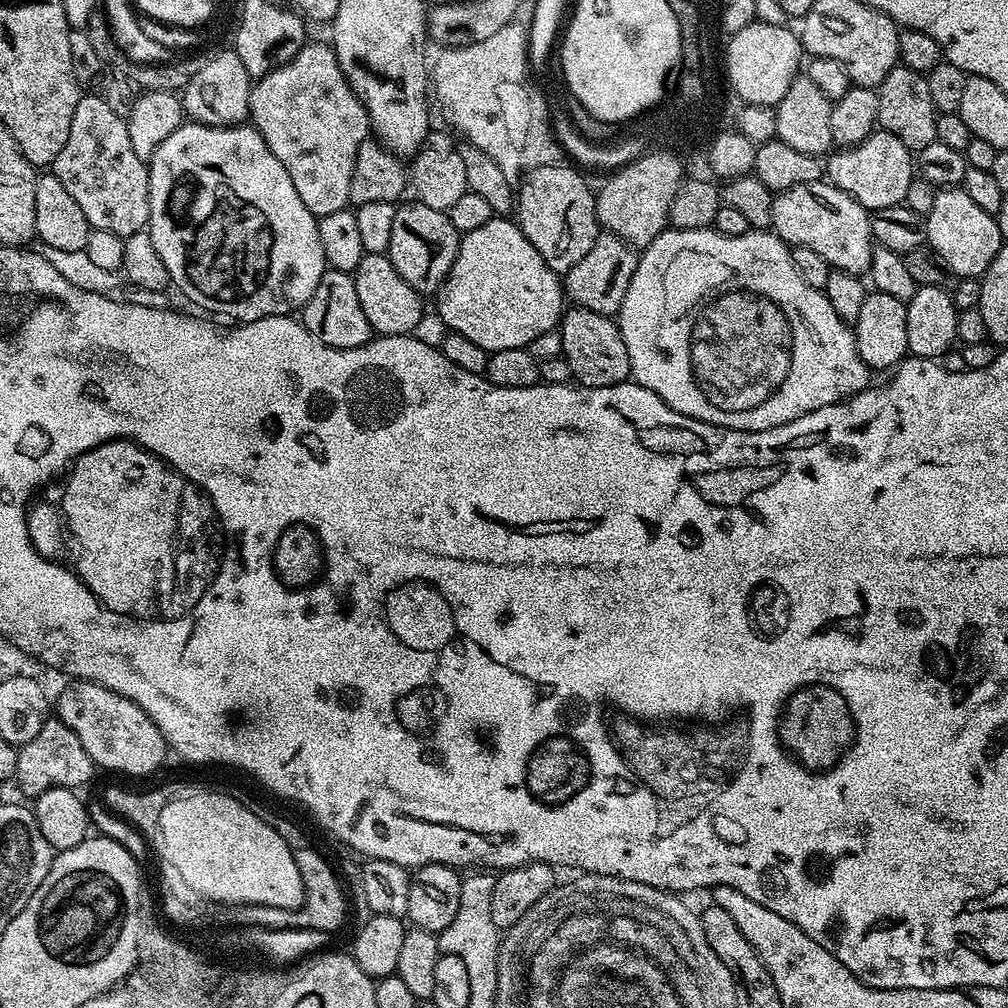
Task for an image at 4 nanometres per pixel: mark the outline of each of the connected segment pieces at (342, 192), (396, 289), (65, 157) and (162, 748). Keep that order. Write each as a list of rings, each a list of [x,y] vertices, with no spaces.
[[[305,43],[290,62],[259,77],[252,85],[248,114],[251,127],[260,132],[266,146],[270,146],[270,154],[274,154],[274,158],[278,158],[278,162],[286,166],[286,174],[290,174],[290,182],[294,182],[298,198],[302,198],[302,203],[312,216],[319,218],[349,207],[354,158],[358,154],[358,146],[369,139],[370,125],[364,105],[354,94],[352,87],[344,81],[331,43]]]
[[[365,254],[362,262],[358,262],[354,273],[354,290],[358,290],[358,302],[366,314],[366,322],[370,322],[376,336],[406,336],[415,333],[418,322],[423,318],[426,305],[423,304],[421,293],[415,292],[394,270],[394,266],[384,254]]]
[[[81,95],[78,106],[74,106],[74,119],[70,121],[70,138],[66,138],[66,146],[62,146],[58,158],[54,158],[50,172],[58,178],[58,182],[62,182],[74,202],[78,202],[82,214],[86,214],[89,229],[110,230],[110,234],[123,237],[147,229],[150,214],[148,164],[134,154],[127,119],[121,113],[110,110],[110,102],[106,102],[103,95]]]
[[[73,679],[60,692],[60,697],[54,700],[55,715],[74,734],[78,734],[78,742],[86,749],[86,754],[94,761],[97,769],[109,768],[112,772],[125,772],[128,776],[148,776],[164,760],[164,755],[169,755],[170,749],[162,738],[158,726],[148,716],[146,710],[142,710],[130,698],[122,698],[122,694],[114,694],[114,690],[106,690],[106,686],[98,686],[93,680]]]

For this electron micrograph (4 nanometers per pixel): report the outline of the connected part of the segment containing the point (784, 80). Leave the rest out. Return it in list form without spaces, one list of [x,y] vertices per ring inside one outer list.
[[[754,22],[742,30],[731,33],[728,44],[728,53],[724,56],[723,67],[728,67],[727,87],[731,89],[736,96],[741,96],[744,104],[757,104],[771,108],[779,104],[782,98],[786,98],[786,90],[796,81],[796,77],[802,68],[800,56],[802,57],[802,45],[799,35],[795,31],[791,32],[791,27],[782,25],[766,25]]]

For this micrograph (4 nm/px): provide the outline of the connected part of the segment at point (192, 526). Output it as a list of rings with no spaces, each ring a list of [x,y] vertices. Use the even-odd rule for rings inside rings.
[[[104,436],[103,442],[88,444],[88,449],[76,452],[76,456],[64,460],[64,465],[56,468],[56,472],[52,472],[52,476],[44,476],[44,480],[40,480],[40,484],[32,484],[32,492],[28,492],[28,496],[24,496],[24,540],[30,541],[32,556],[44,560],[44,564],[60,568],[60,572],[68,572],[72,576],[72,580],[77,580],[80,588],[87,590],[88,596],[92,596],[92,600],[96,600],[96,608],[100,608],[100,612],[108,612],[108,616],[116,616],[116,620],[128,620],[128,624],[152,624],[152,628],[156,628],[156,624],[177,624],[184,620],[192,620],[196,608],[200,608],[200,604],[204,604],[204,596],[208,596],[208,591],[216,588],[216,580],[220,580],[220,576],[224,576],[226,558],[232,556],[234,550],[234,534],[232,531],[226,530],[224,516],[220,516],[220,508],[217,506],[216,500],[212,500],[212,492],[208,492],[208,488],[204,488],[204,484],[200,484],[200,480],[196,480],[196,476],[188,476],[184,473],[184,468],[176,468],[176,464],[172,464],[172,460],[168,460],[168,456],[160,456],[160,452],[148,448],[148,444],[138,442],[137,436]]]

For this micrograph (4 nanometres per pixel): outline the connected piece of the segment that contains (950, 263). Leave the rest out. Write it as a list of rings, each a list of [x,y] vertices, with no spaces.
[[[953,186],[935,193],[932,209],[926,212],[926,244],[953,277],[983,276],[994,254],[1002,247],[995,215],[982,210],[963,187]]]

